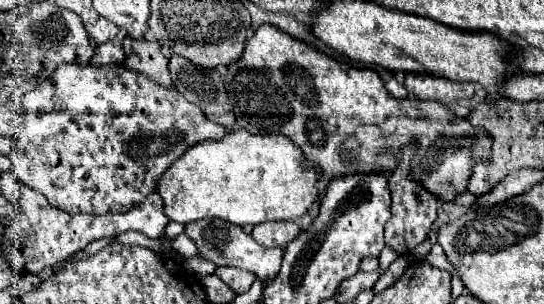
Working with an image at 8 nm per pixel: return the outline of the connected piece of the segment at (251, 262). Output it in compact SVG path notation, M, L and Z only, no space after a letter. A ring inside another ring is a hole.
M199 219L193 221L189 225L185 225L185 235L197 245L199 255L211 263L215 263L217 267L239 267L239 269L247 269L255 275L255 279L259 279L261 283L267 283L271 279L277 277L277 271L281 267L283 255L285 251L281 247L263 247L259 243L255 243L255 239L245 233L239 225L233 225L225 219Z

